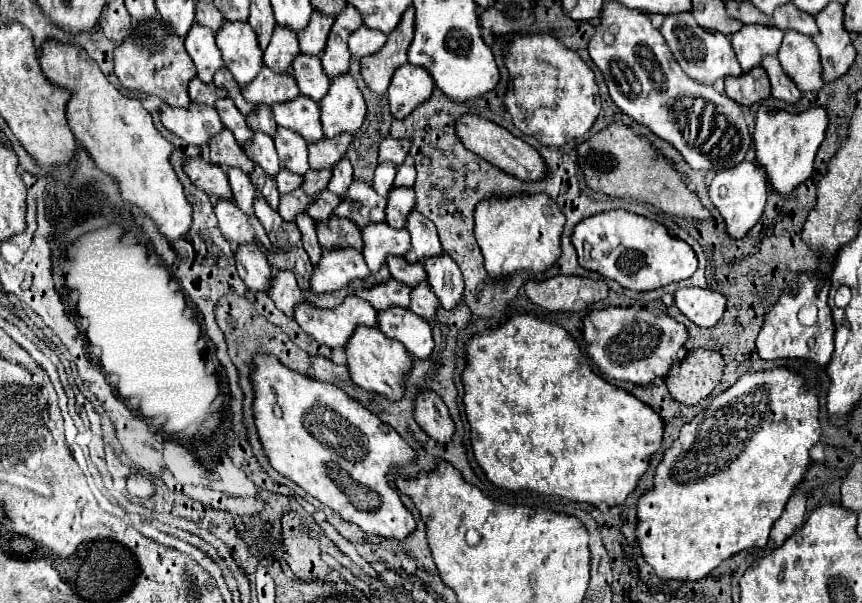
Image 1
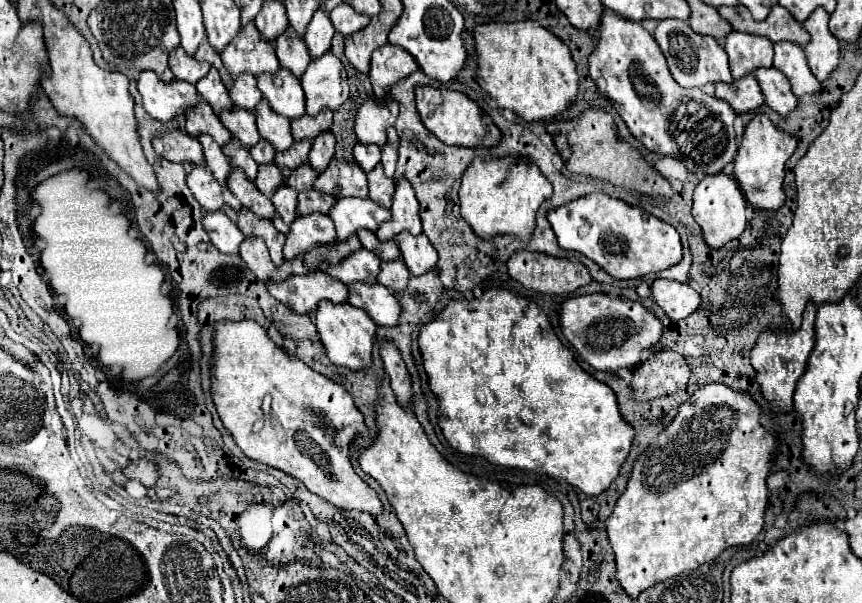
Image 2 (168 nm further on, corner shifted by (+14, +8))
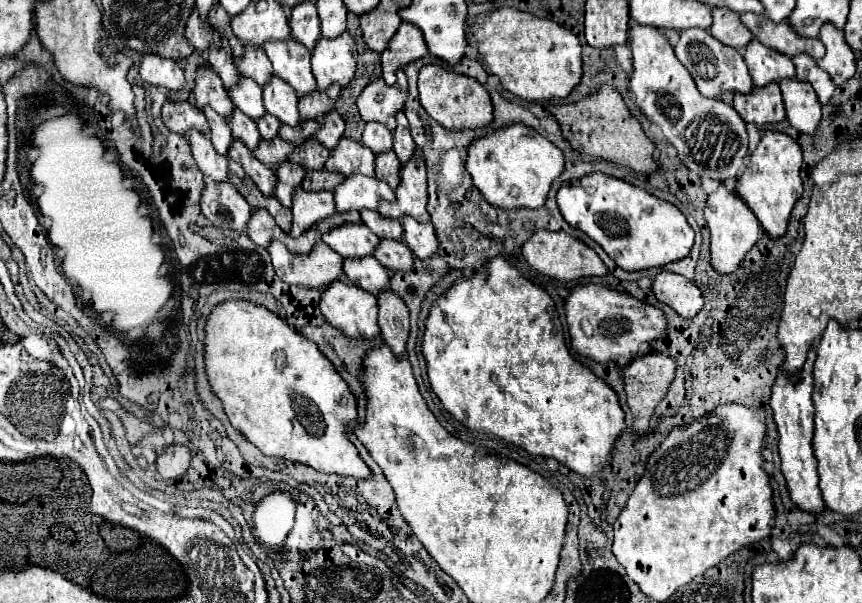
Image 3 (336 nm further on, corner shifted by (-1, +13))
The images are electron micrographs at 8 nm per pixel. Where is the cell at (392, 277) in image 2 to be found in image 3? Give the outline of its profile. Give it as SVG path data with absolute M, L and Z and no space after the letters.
M380 238L380 246L376 246L376 260L392 270L410 270L414 254L404 242L392 238Z

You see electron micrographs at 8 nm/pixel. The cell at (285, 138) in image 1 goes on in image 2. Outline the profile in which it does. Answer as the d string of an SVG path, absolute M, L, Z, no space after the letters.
M261 99L261 103L255 107L255 117L261 137L269 141L275 147L275 151L287 151L289 145L293 143L291 121L277 115L265 99Z

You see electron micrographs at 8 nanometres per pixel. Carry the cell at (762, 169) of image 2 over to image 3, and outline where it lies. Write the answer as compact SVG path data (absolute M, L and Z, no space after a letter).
M766 132L750 156L748 170L740 176L734 192L746 202L746 206L756 214L758 222L762 224L768 238L782 238L786 234L788 218L794 204L802 196L802 150L796 142L780 132Z

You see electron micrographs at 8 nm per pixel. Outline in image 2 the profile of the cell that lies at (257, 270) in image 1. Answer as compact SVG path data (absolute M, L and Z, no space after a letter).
M223 211L205 213L203 215L203 227L207 229L211 243L217 247L217 251L227 253L227 255L239 253L239 247L241 247L245 237Z

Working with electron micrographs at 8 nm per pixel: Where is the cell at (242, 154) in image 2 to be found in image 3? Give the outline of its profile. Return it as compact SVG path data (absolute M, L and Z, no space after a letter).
M234 110L232 118L228 118L228 126L234 138L242 140L250 150L256 150L260 142L260 132L256 128L256 122L252 122L252 118L248 118L242 110Z

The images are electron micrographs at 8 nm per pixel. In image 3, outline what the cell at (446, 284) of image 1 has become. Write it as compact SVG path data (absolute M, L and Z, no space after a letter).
M404 216L402 218L402 226L404 226L404 242L408 244L408 248L412 250L412 254L416 258L430 258L436 254L438 250L438 238L434 234L434 226L432 222L416 222L414 218Z

